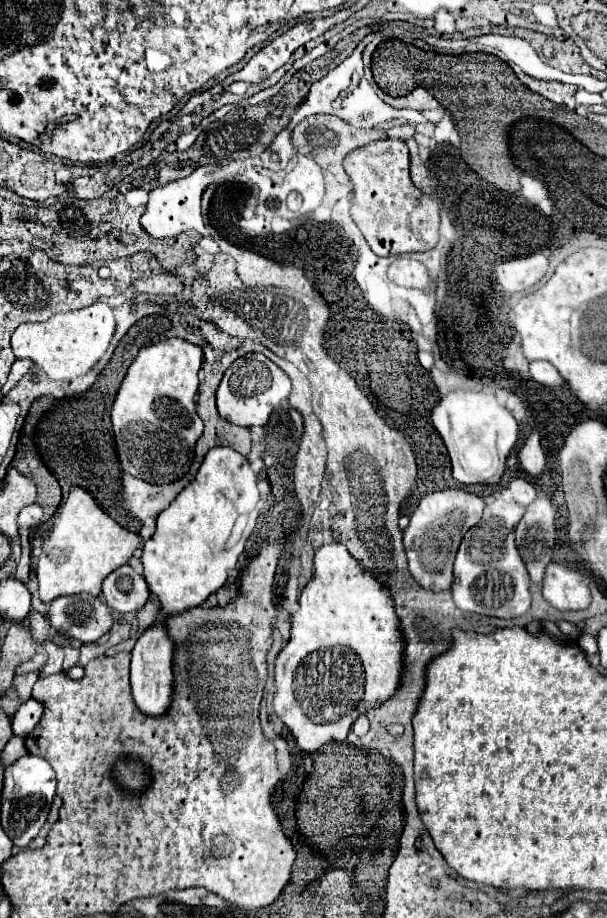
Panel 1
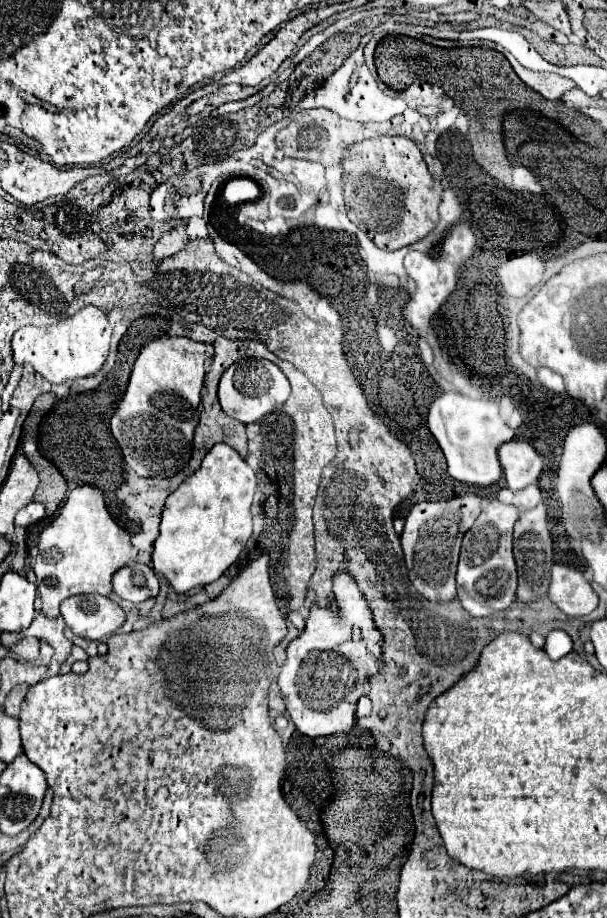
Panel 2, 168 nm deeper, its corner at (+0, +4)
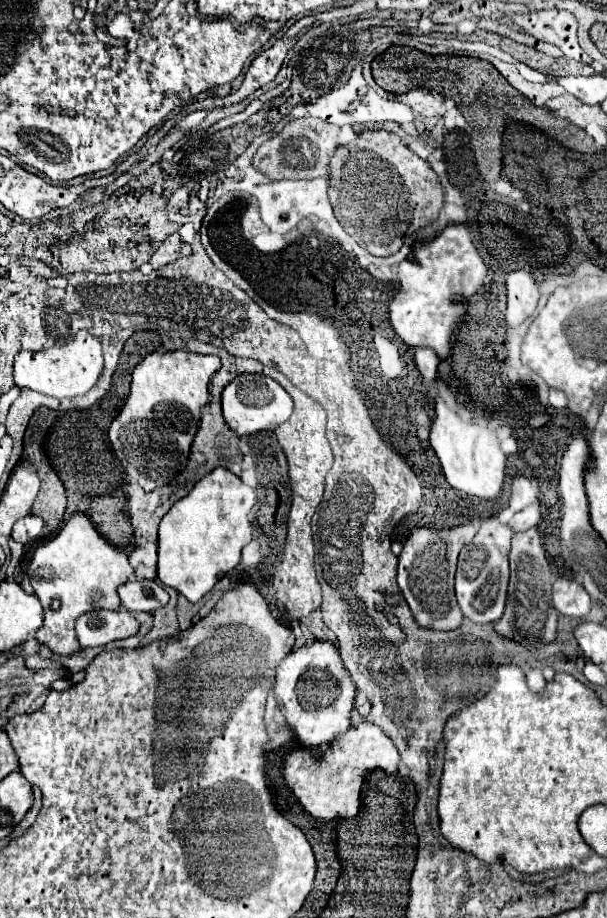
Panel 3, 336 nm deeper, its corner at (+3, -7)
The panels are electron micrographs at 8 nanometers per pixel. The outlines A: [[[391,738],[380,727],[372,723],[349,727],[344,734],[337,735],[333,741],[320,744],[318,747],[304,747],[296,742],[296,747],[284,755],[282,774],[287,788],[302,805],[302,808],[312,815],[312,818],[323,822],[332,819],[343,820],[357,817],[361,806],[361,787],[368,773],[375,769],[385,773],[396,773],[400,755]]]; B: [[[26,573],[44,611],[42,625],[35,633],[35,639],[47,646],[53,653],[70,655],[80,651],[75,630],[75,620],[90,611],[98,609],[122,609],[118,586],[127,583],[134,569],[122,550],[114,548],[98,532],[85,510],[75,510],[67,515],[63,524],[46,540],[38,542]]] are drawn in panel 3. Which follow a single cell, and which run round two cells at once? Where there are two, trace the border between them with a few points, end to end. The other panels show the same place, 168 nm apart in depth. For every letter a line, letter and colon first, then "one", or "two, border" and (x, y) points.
A: one
B: one

